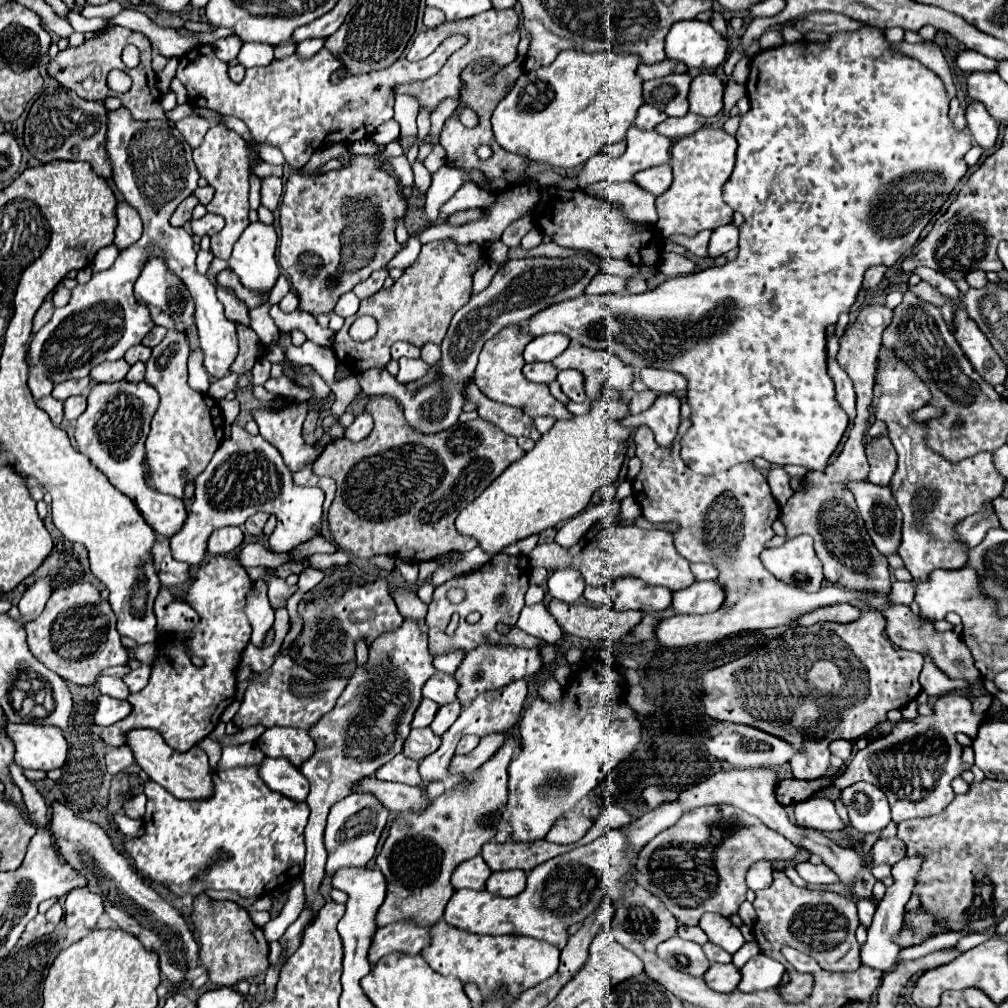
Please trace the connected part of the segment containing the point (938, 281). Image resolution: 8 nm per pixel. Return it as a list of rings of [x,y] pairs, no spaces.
[[[917,268],[915,274],[919,274],[921,280],[929,282],[931,286],[935,286],[941,292],[941,296],[945,298],[945,304],[941,308],[941,316],[949,324],[949,328],[953,330],[953,316],[955,316],[955,312],[957,312],[957,308],[961,304],[961,298],[959,298],[961,292],[957,290],[955,282],[951,282],[947,276],[943,276],[941,272],[935,272],[931,268]]]

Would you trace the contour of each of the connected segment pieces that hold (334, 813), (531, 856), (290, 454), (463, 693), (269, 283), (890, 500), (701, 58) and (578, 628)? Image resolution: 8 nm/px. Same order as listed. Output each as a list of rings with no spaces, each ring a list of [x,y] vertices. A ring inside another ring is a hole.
[[[355,792],[353,796],[337,802],[327,818],[325,830],[325,848],[329,852],[327,858],[327,876],[337,872],[343,866],[367,866],[367,862],[375,856],[375,846],[381,838],[389,822],[389,810],[373,796],[365,792]]]
[[[539,840],[537,844],[487,842],[481,854],[493,872],[495,870],[513,870],[513,868],[519,868],[523,872],[531,872],[535,866],[539,866],[539,864],[543,864],[543,862],[547,862],[567,850],[571,850],[571,848],[551,844],[547,840]]]
[[[287,402],[283,408],[253,410],[253,420],[257,422],[261,436],[279,448],[291,472],[297,472],[297,468],[315,460],[321,452],[315,450],[315,446],[307,446],[301,436],[305,416],[305,402]]]
[[[481,644],[475,650],[467,652],[461,668],[457,668],[457,672],[453,674],[461,684],[459,702],[463,706],[467,706],[469,700],[479,696],[481,692],[497,690],[513,680],[521,680],[525,676],[531,676],[531,674],[539,672],[541,666],[543,666],[541,648],[515,648],[511,644]]]
[[[255,222],[255,224],[249,224],[241,238],[237,240],[235,248],[233,248],[233,254],[229,260],[213,260],[207,276],[215,276],[219,274],[221,270],[231,270],[239,276],[241,284],[255,292],[255,294],[261,294],[261,296],[267,296],[271,292],[271,288],[275,286],[277,278],[279,278],[279,266],[277,266],[277,260],[275,260],[275,250],[277,250],[277,232],[273,226],[267,226],[263,222]]]
[[[845,480],[843,484],[853,492],[857,508],[865,520],[865,528],[867,528],[875,548],[883,556],[897,552],[897,544],[901,542],[901,510],[899,510],[899,506],[891,494],[891,486],[877,486],[877,484],[871,484],[869,480],[863,480],[863,482]]]
[[[677,22],[667,34],[665,52],[671,60],[679,60],[689,68],[717,68],[725,62],[729,40],[709,22]]]
[[[559,600],[549,604],[549,612],[565,632],[589,642],[621,642],[643,618],[643,612],[613,612],[607,606],[567,604]]]

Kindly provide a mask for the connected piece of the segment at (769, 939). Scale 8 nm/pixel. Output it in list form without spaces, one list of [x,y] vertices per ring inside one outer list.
[[[773,872],[773,884],[765,890],[757,892],[753,902],[757,912],[757,922],[753,926],[753,934],[763,954],[779,960],[791,976],[791,982],[783,986],[783,996],[789,1002],[801,1002],[813,988],[813,974],[801,974],[791,968],[791,964],[783,958],[781,948],[789,946],[799,952],[805,952],[817,960],[823,970],[839,970],[851,972],[861,966],[859,958],[859,944],[855,938],[855,930],[859,926],[857,906],[853,898],[841,896],[831,890],[811,890],[811,888],[797,888],[791,880],[781,872]]]

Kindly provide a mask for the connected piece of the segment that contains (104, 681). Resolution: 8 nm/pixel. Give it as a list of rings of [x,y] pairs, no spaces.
[[[101,676],[99,692],[107,694],[111,698],[119,698],[119,700],[125,700],[129,696],[129,690],[125,688],[125,682],[119,676]]]

